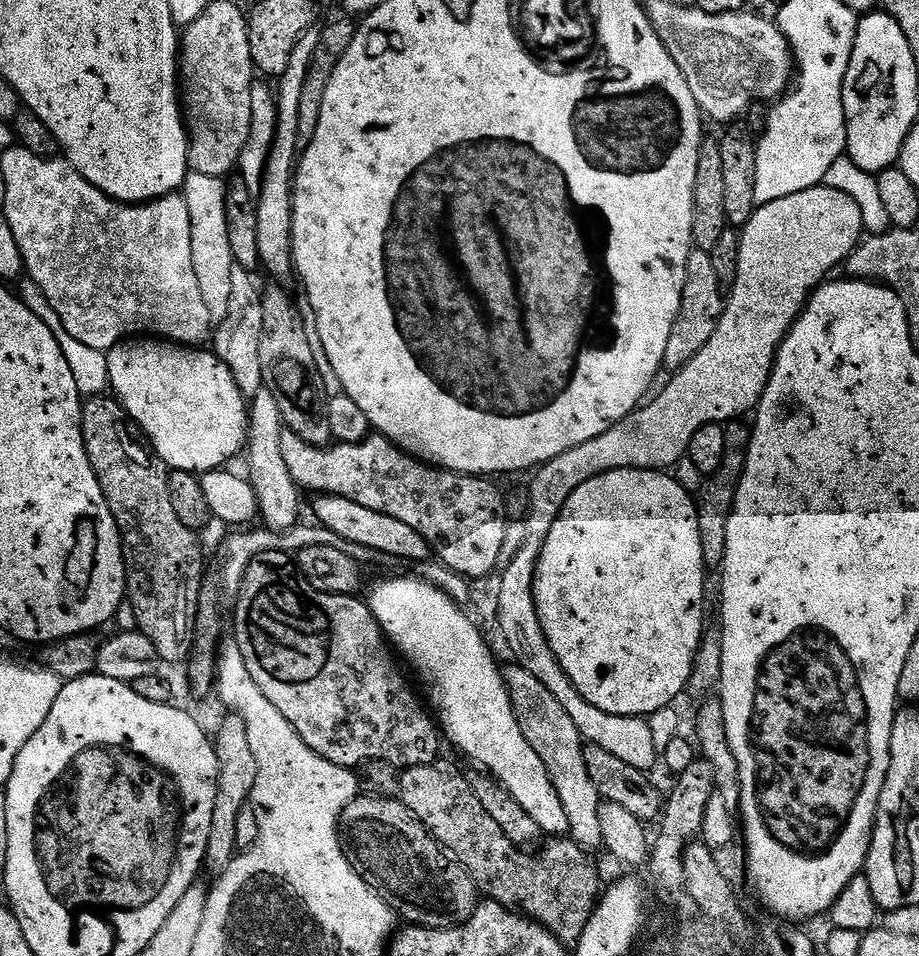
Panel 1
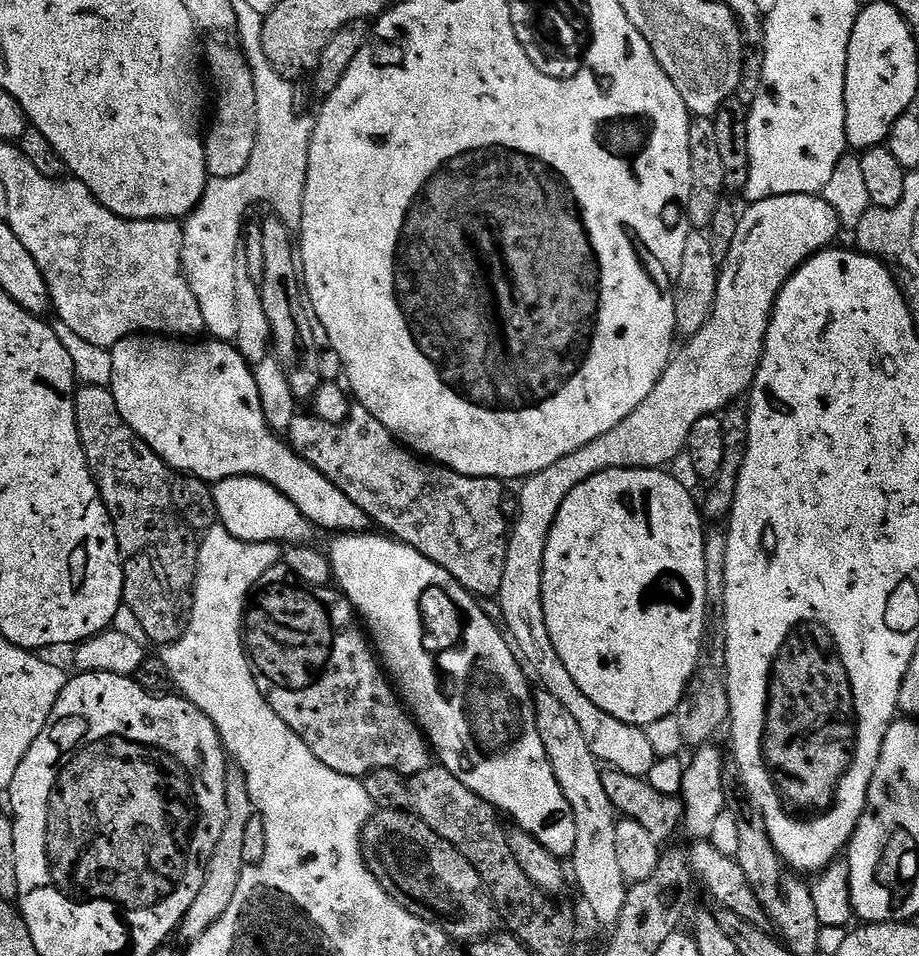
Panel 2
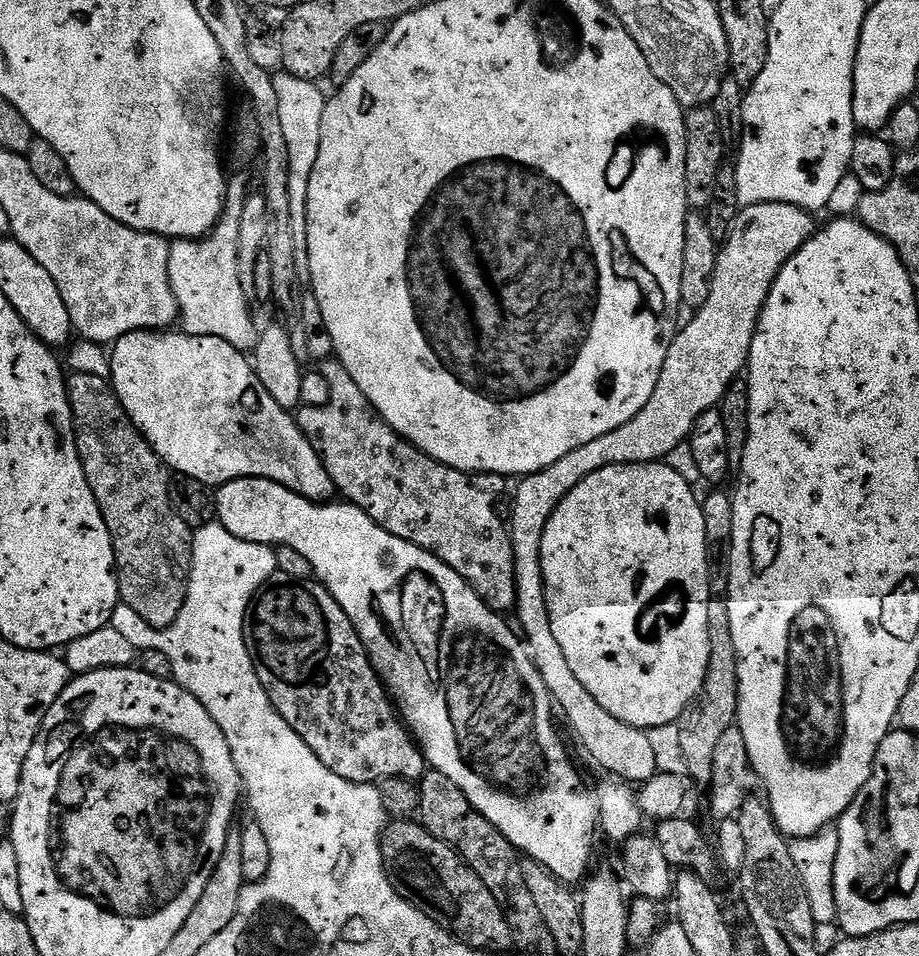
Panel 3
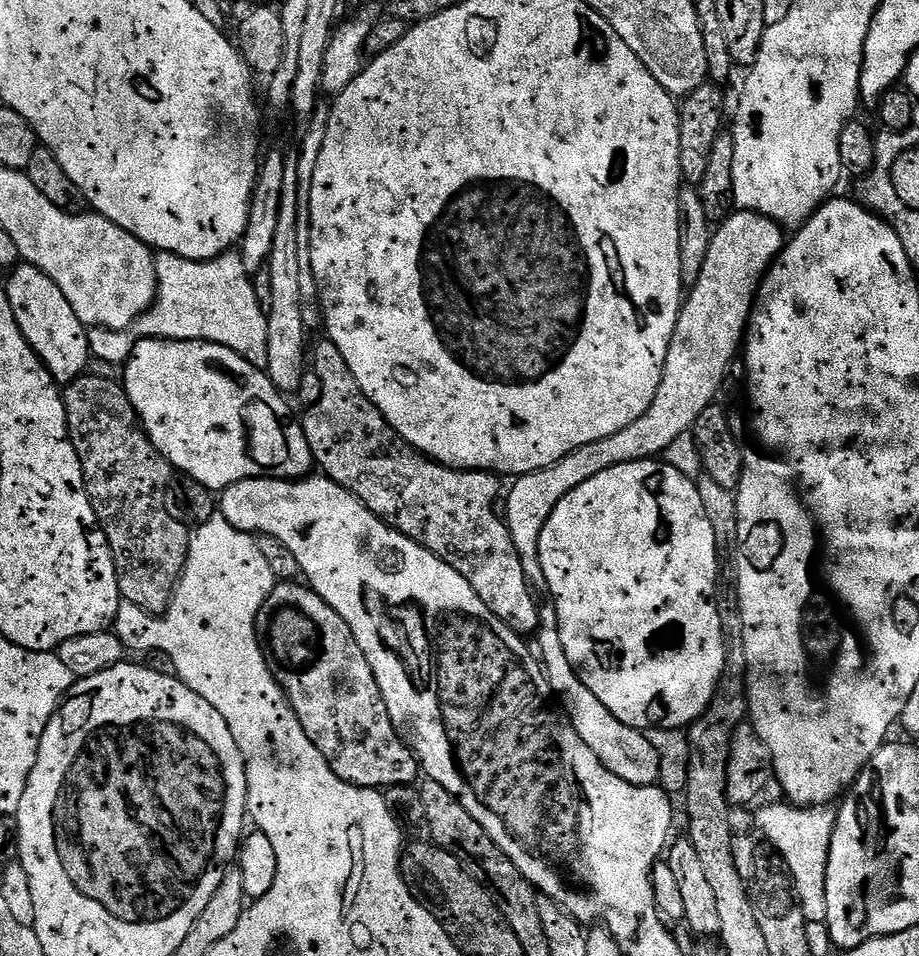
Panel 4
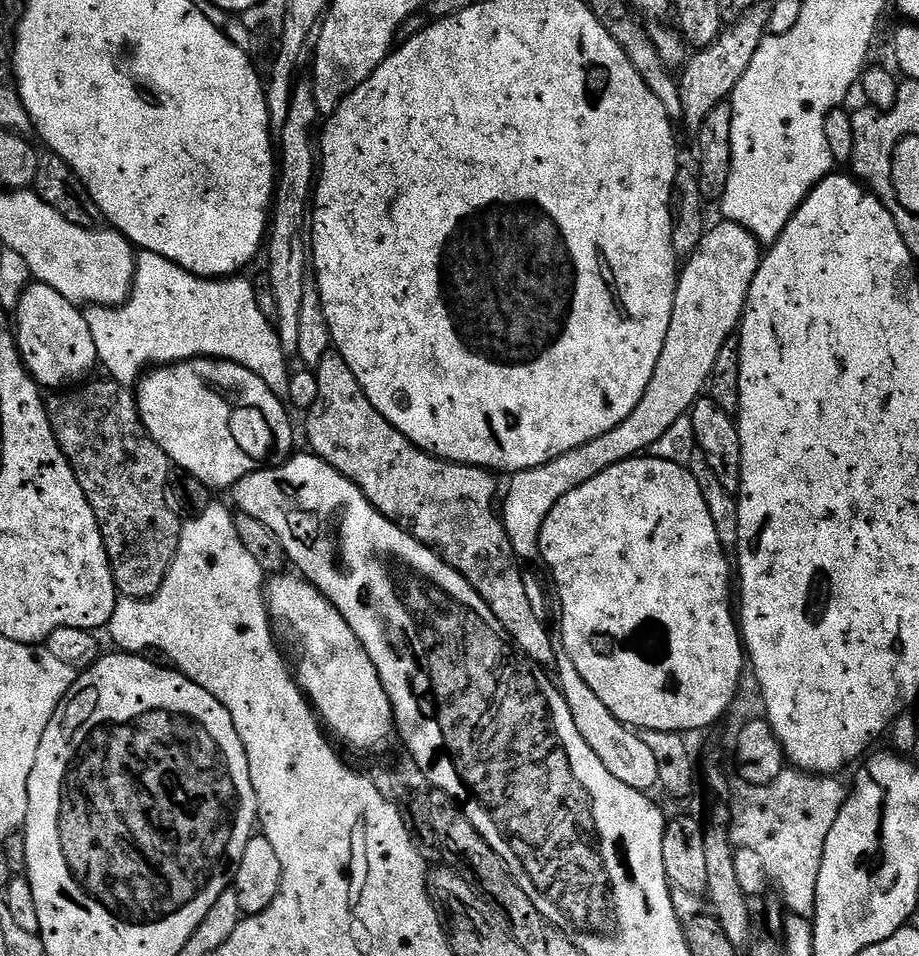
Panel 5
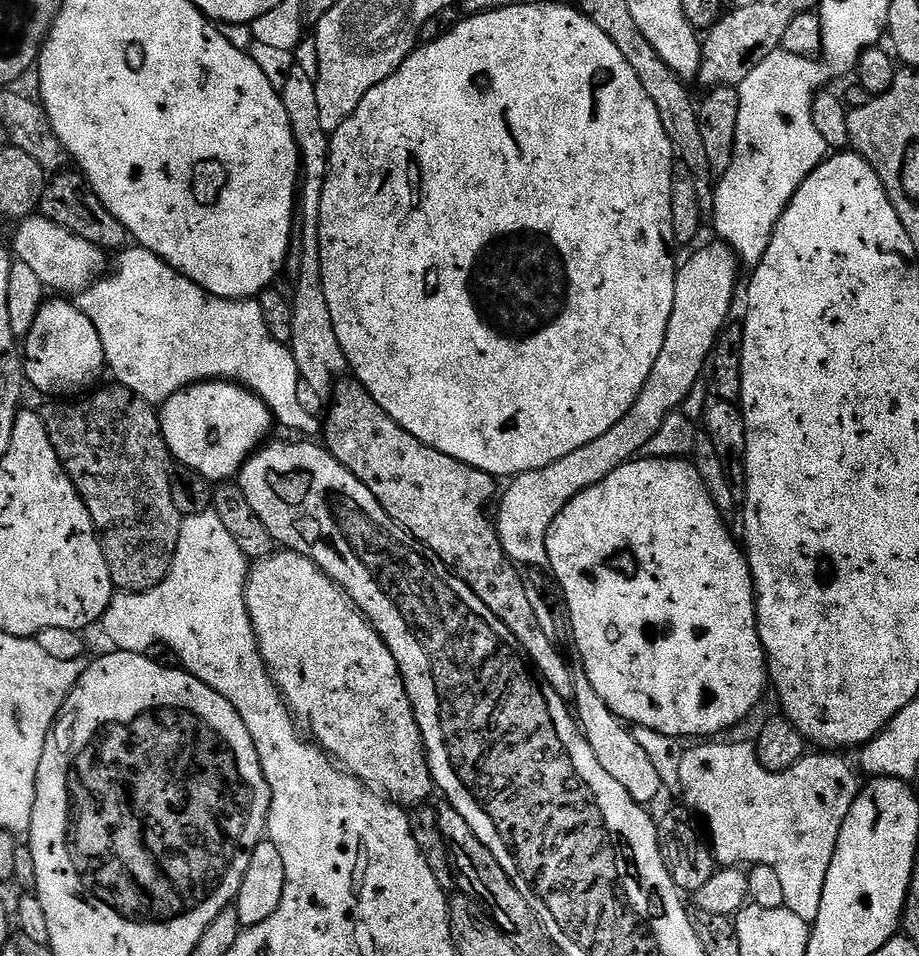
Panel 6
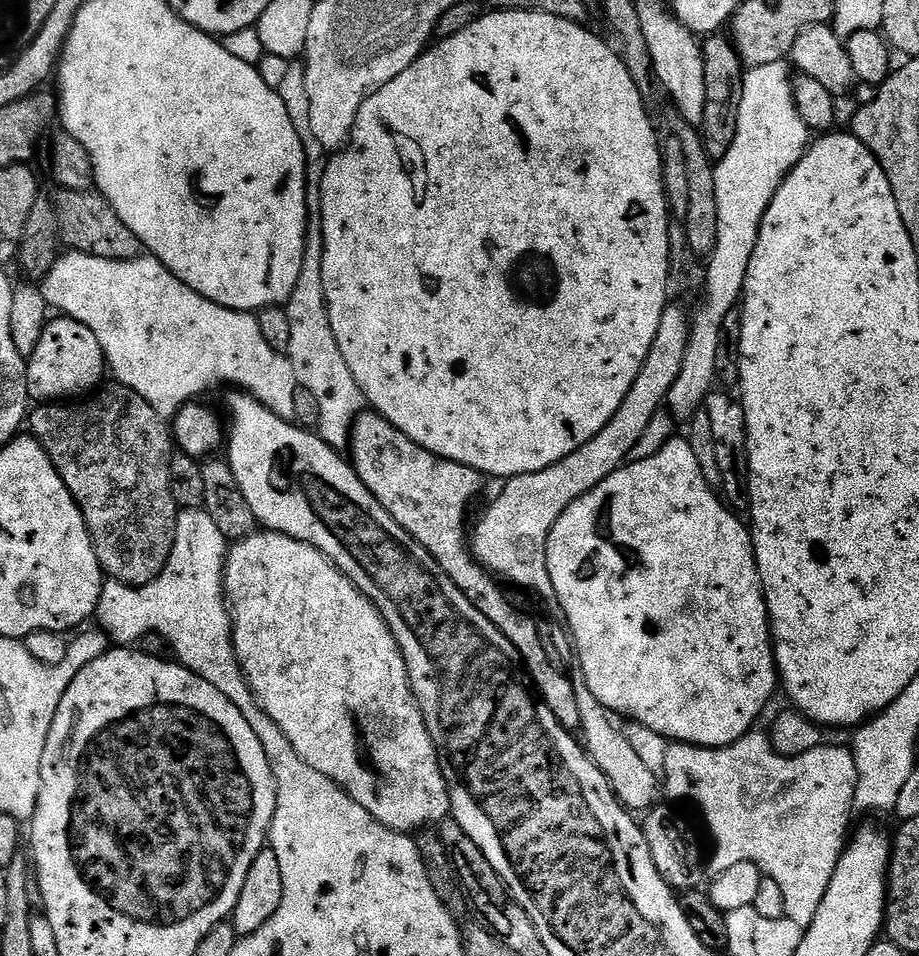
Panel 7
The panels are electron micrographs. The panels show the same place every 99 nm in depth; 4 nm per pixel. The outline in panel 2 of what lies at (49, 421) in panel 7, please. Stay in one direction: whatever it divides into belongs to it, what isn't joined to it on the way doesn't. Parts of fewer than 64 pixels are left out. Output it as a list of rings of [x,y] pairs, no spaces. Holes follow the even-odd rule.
[[[86,384],[77,391],[76,425],[80,440],[84,443],[88,468],[114,526],[120,563],[124,566],[123,607],[132,611],[134,618],[138,618],[138,626],[142,626],[153,645],[172,644],[182,638],[188,617],[192,615],[192,592],[196,588],[196,563],[200,557],[200,546],[192,529],[181,522],[172,505],[170,469],[164,459],[124,421],[108,388]]]

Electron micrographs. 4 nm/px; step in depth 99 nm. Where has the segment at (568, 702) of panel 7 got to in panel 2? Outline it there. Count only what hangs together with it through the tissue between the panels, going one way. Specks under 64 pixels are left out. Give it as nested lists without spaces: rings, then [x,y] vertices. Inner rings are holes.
[[[358,402],[353,403],[348,416],[340,424],[322,422],[311,414],[297,414],[294,422],[290,422],[286,439],[303,460],[330,478],[330,482],[334,482],[334,486],[338,486],[338,490],[342,490],[342,494],[346,494],[346,498],[350,498],[350,502],[354,502],[354,506],[358,506],[358,510],[362,510],[375,527],[376,524],[380,527],[377,529],[401,544],[409,544],[418,550],[418,554],[442,566],[446,574],[453,576],[473,596],[499,597],[510,535],[510,522],[502,514],[506,489],[501,481],[491,480],[489,476],[458,474],[413,452]]]

